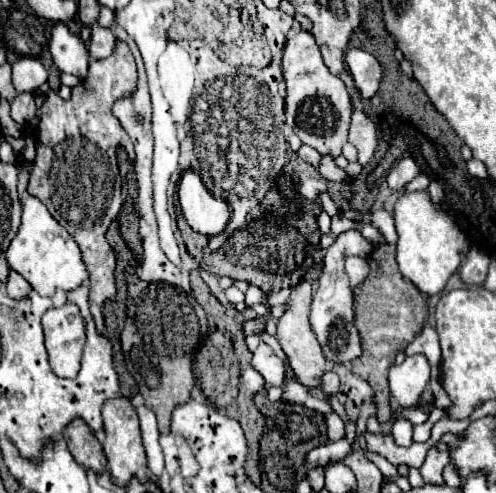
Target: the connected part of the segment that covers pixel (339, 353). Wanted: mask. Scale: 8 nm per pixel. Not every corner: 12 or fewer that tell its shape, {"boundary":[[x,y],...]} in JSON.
{"boundary":[[358,230],[326,250],[310,324],[326,360],[360,356],[344,260],[376,248]]}

